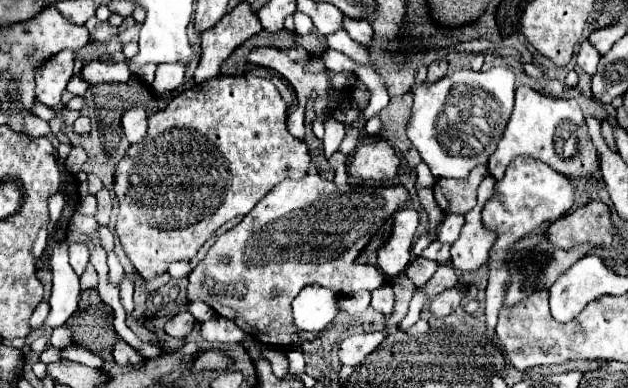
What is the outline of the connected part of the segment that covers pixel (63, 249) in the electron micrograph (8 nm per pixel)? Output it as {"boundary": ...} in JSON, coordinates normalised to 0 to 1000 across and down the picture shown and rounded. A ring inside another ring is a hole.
{"boundary":[[[94,626],[81,662],[81,704],[84,704],[84,750],[81,750],[81,807],[72,827],[81,848],[107,832],[107,822],[119,807],[123,776],[126,776],[126,714],[110,683],[110,657],[107,657],[107,626]]]}

